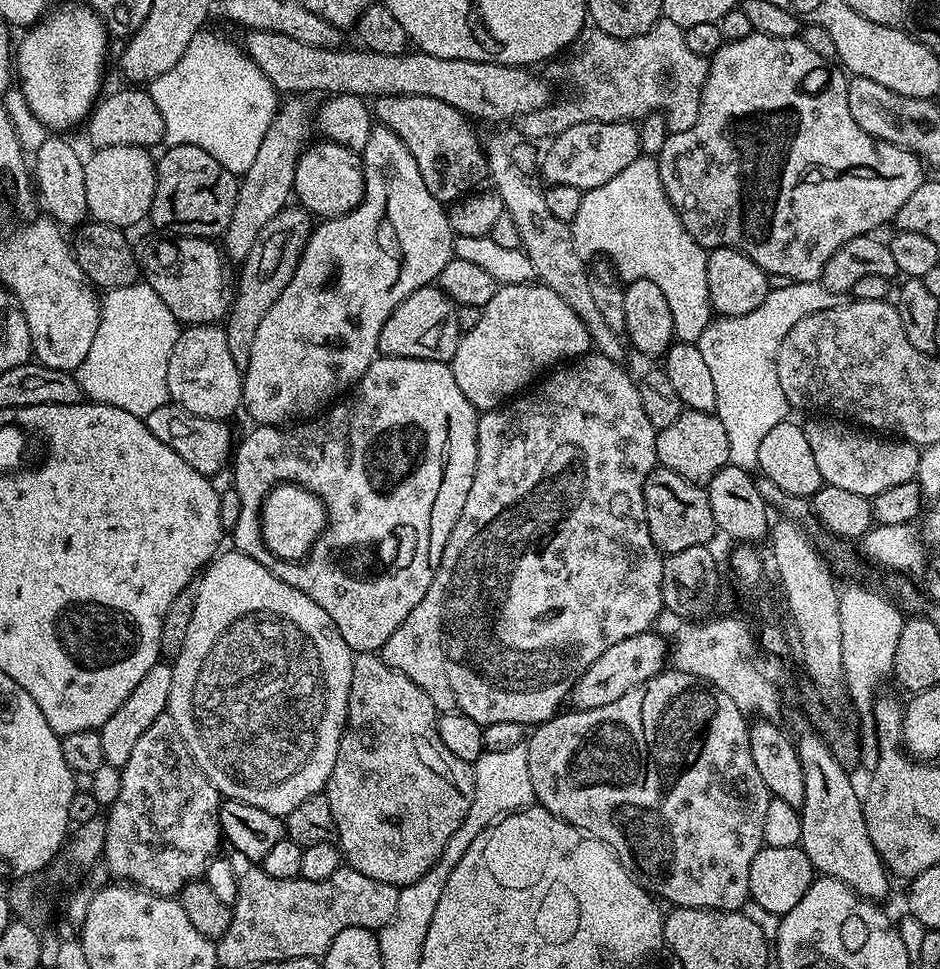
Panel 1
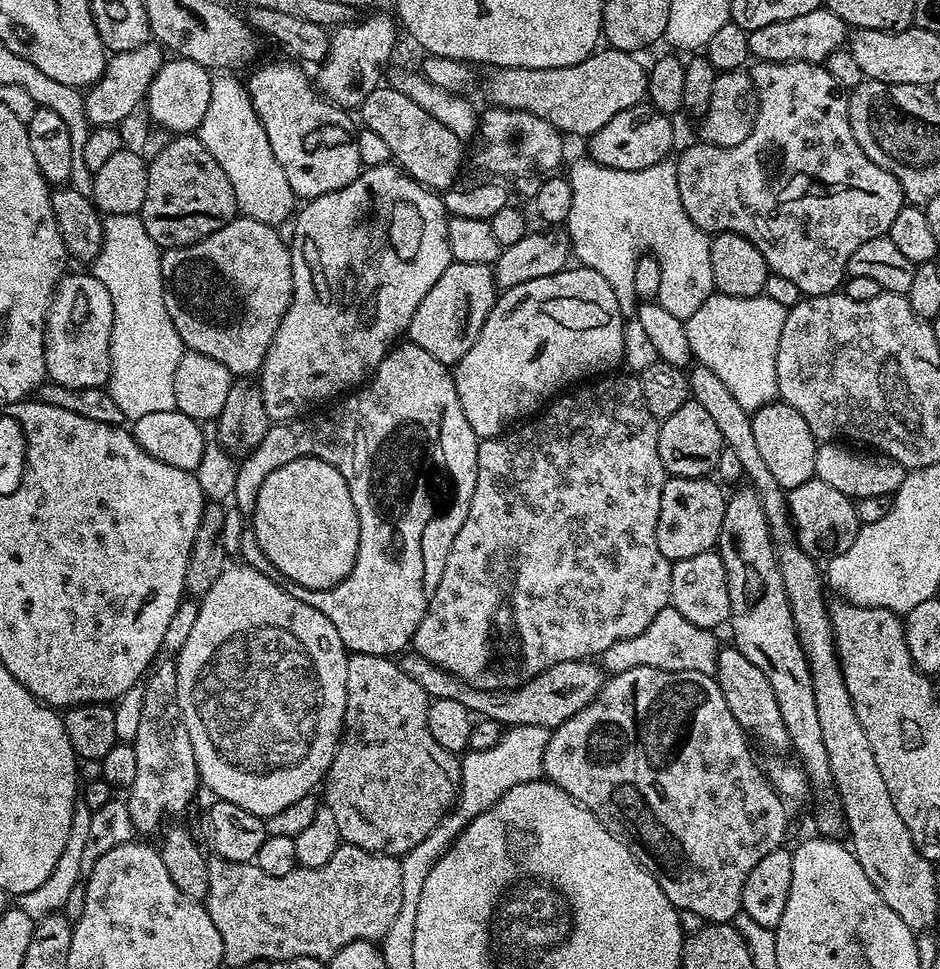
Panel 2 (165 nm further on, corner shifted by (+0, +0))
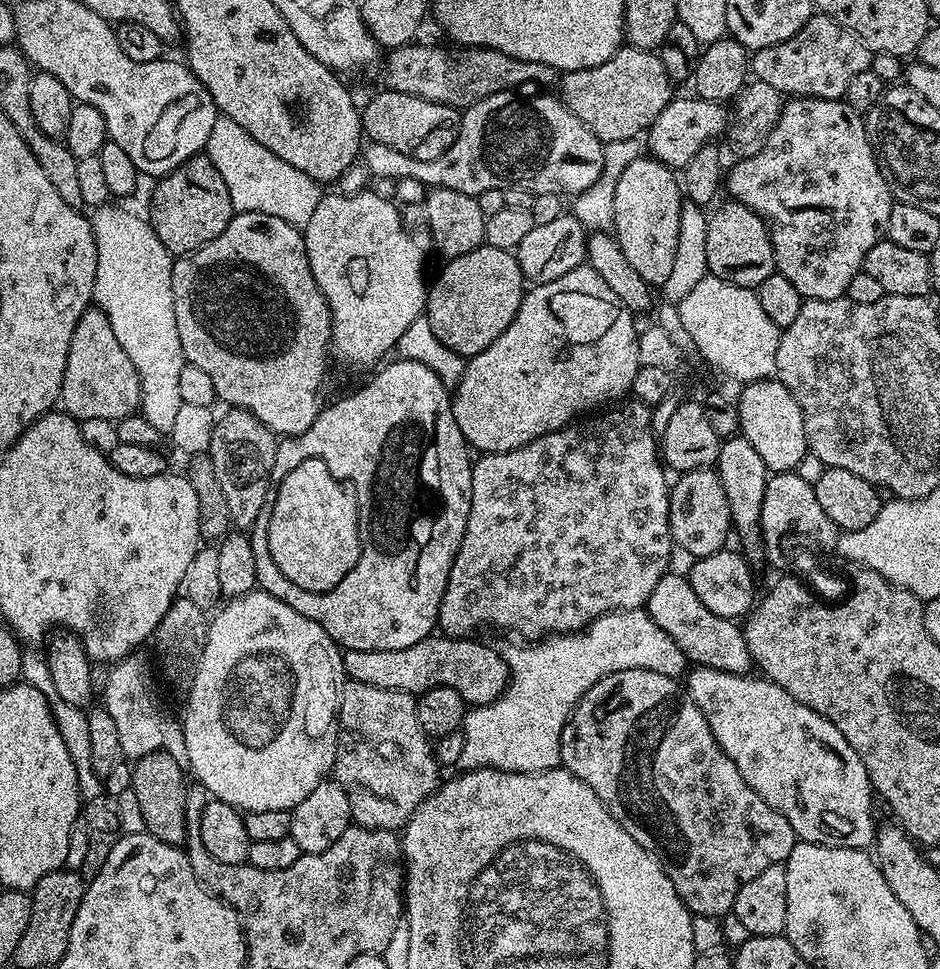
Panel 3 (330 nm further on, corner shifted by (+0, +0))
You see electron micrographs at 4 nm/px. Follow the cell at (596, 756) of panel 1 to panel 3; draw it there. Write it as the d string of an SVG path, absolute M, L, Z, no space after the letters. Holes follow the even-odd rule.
M618 670L602 678L594 686L590 686L590 690L580 699L580 703L577 704L562 730L560 741L562 742L561 765L567 768L570 774L574 774L574 778L586 782L586 786L590 786L590 790L598 794L602 806L610 810L618 826L622 826L622 830L626 830L626 834L630 834L630 838L634 838L634 842L638 842L642 850L649 852L660 863L662 870L666 870L670 882L674 882L674 890L678 890L678 898L682 898L682 902L693 916L708 915L723 918L729 915L738 898L738 890L742 890L742 886L746 886L750 878L758 878L758 874L762 874L762 870L766 870L771 864L784 864L798 841L790 822L786 822L786 818L782 818L782 814L774 811L769 804L762 802L762 798L758 798L758 794L754 794L750 786L746 786L746 778L738 774L738 766L734 766L734 762L724 753L722 746L718 746L702 710L693 700L688 699L688 693L679 679L658 674L654 670Z

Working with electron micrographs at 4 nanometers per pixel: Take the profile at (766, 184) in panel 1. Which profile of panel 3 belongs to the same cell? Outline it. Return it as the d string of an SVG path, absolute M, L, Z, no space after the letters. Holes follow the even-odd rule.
M798 96L785 99L780 109L778 122L770 130L762 150L758 150L758 154L737 159L735 162L737 164L733 168L729 167L726 172L726 192L729 192L727 195L738 201L739 204L745 204L747 208L754 210L767 222L768 230L772 233L772 249L776 259L776 272L785 275L804 300L841 299L847 293L850 278L854 278L854 274L858 274L863 269L866 254L870 254L870 250L878 241L885 239L888 223L890 222L890 210L894 203L892 191L888 188L886 178L882 178L882 170L874 158L874 150L868 141L868 135L864 129L863 115L855 112L848 105L847 100L843 98L827 100L826 98Z

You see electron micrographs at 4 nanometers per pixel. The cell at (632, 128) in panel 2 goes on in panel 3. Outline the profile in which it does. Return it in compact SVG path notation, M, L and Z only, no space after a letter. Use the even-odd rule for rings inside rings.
M692 94L677 95L649 126L646 133L647 151L652 159L661 160L666 167L683 170L686 162L690 162L690 158L694 158L694 154L702 150L702 146L719 141L725 135L729 119L729 109L723 103L702 100Z

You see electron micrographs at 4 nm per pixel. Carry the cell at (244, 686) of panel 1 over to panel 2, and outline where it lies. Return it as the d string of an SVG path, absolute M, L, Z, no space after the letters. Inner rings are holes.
M247 566L232 567L225 567L218 582L214 582L214 586L210 586L208 593L199 601L198 618L194 618L194 626L186 637L186 646L182 646L175 657L178 702L182 706L186 730L190 734L190 746L194 746L194 762L198 766L201 785L205 789L208 787L215 799L234 802L234 806L242 806L242 810L250 810L250 814L266 818L270 814L278 814L278 810L283 810L285 806L298 802L298 798L315 793L318 785L327 776L336 753L336 745L339 744L344 730L346 666L350 653L344 647L342 638L338 638L338 630L334 630L326 614L318 614L314 606L306 606L306 602L298 602L298 598L286 594L286 590L270 582L266 574L258 574L258 570Z

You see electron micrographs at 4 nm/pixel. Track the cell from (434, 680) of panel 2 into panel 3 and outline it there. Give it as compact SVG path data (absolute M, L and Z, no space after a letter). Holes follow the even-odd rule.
M433 634L402 650L347 650L343 657L344 674L348 680L366 682L366 686L378 686L382 690L413 694L450 686L450 690L462 694L468 706L494 702L510 683L508 664L503 655L488 644L479 644L476 638Z

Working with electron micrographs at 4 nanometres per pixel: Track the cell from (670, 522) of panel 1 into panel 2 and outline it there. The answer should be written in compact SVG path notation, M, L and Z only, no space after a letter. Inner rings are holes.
M673 476L665 479L662 486L662 502L658 506L656 537L658 550L662 550L666 559L675 562L682 558L694 558L694 554L711 552L719 545L722 518L728 505L726 492L719 487L724 489L715 479L702 476Z

